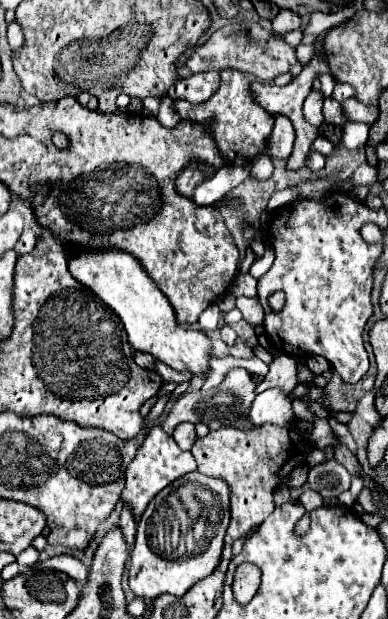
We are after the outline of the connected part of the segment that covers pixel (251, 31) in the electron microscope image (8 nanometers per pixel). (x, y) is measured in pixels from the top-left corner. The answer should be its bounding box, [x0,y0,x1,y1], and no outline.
[187,22,299,82]

